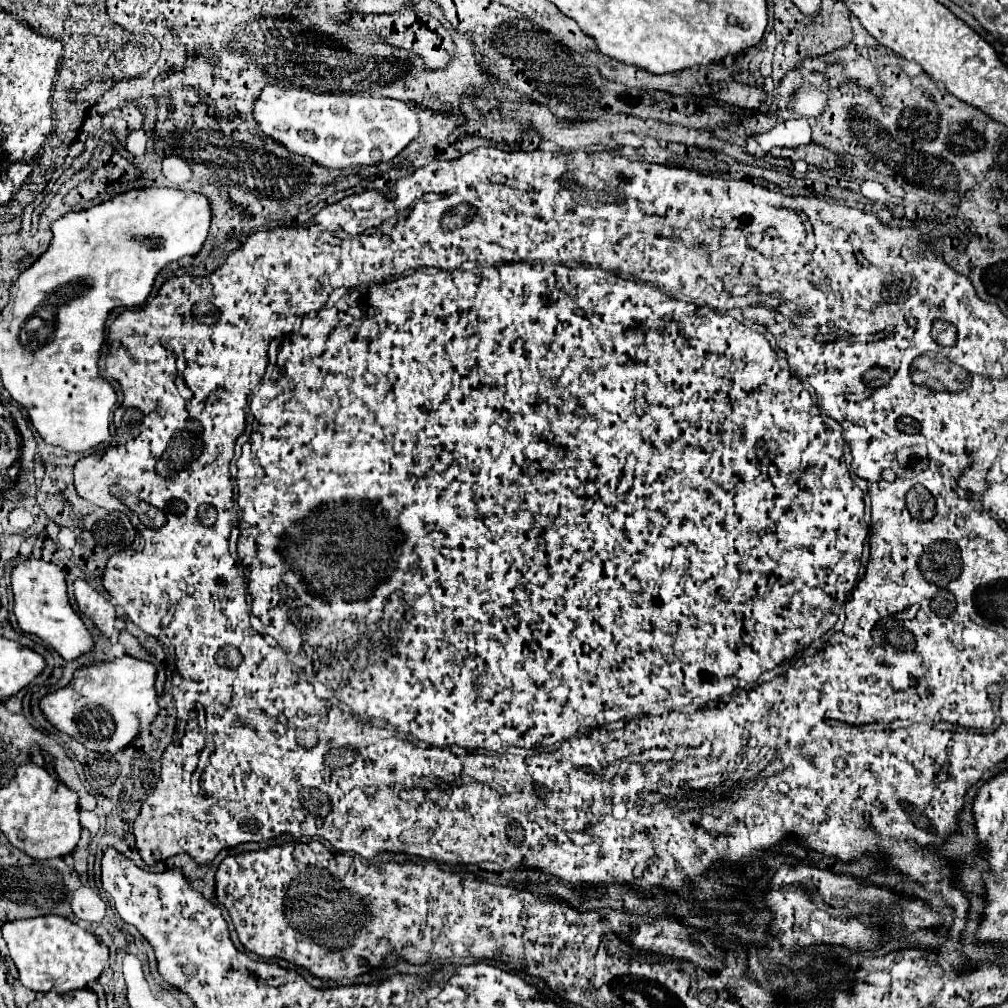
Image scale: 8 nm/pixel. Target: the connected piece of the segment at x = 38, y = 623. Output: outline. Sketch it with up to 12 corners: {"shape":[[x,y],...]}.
{"shape":[[26,559],[12,569],[14,615],[66,661],[92,649],[64,573]]}

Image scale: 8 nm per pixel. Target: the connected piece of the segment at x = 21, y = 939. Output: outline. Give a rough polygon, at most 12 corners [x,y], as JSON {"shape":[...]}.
{"shape":[[58,915],[4,923],[22,985],[84,989],[108,947]]}

